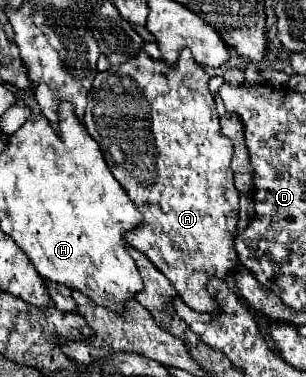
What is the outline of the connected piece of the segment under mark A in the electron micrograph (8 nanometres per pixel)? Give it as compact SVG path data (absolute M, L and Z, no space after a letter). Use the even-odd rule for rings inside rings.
M187 48L181 50L175 66L167 66L161 60L157 62L141 52L97 74L83 114L83 124L101 146L111 174L143 214L143 226L127 232L125 240L171 280L183 302L195 312L217 312L217 304L205 284L215 274L223 278L227 272L233 272L237 264L233 234L237 226L239 192L233 186L233 170L229 166L233 142L219 132L219 114L207 86L209 74L203 66L195 64Z

